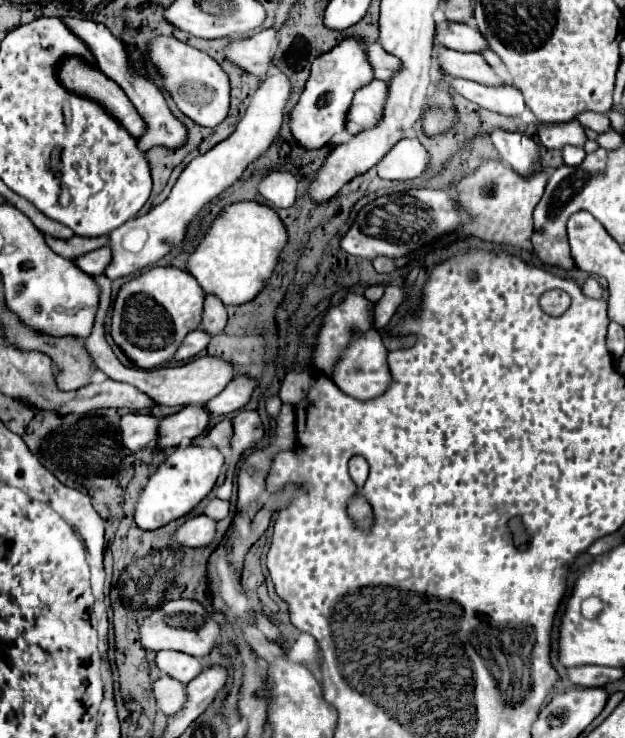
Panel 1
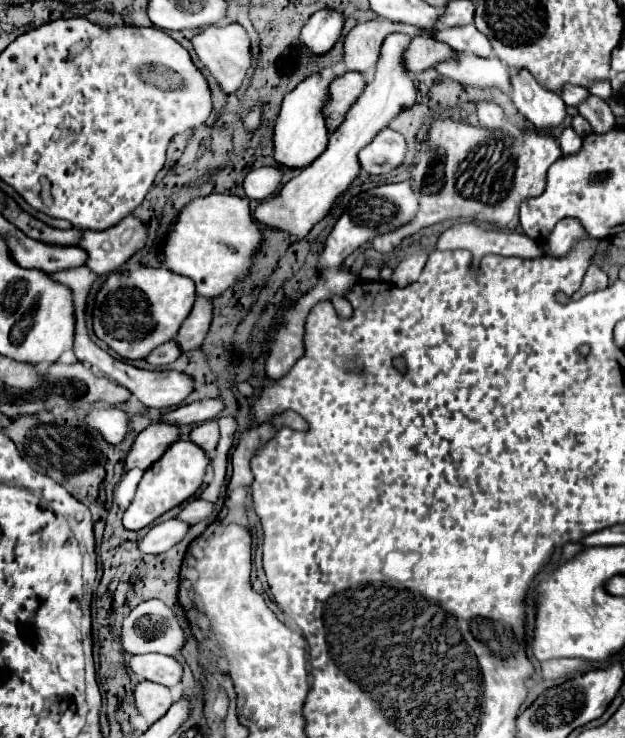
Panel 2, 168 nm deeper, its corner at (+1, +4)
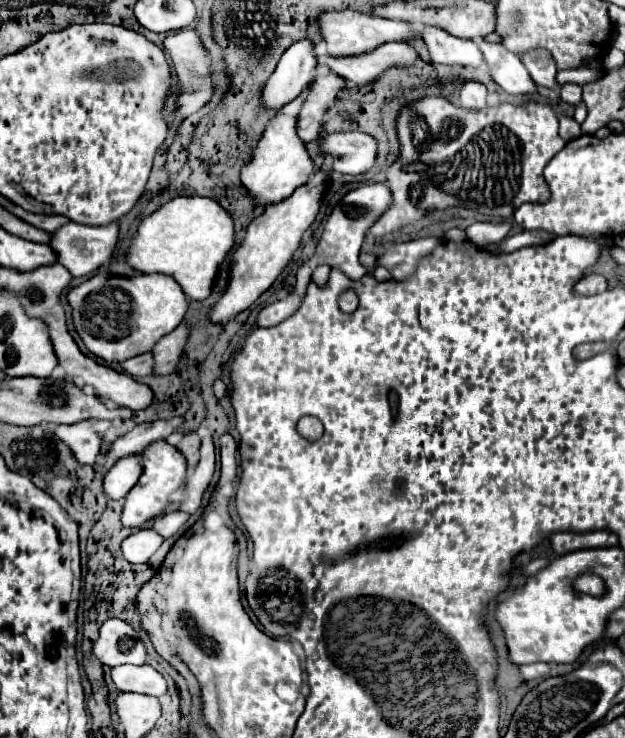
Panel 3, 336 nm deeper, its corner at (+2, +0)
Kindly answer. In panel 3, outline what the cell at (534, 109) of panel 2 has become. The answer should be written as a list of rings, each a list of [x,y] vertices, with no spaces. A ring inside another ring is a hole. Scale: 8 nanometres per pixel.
[[[480,42],[480,50],[484,60],[492,72],[492,80],[502,86],[512,96],[532,96],[538,94],[536,82],[530,78],[526,66],[516,54],[510,54],[502,44],[488,44]]]

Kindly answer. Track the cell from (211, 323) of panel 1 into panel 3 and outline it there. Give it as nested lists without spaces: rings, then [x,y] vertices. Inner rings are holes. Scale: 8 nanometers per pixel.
[[[180,324],[178,328],[174,328],[168,336],[164,336],[154,348],[154,372],[156,374],[170,374],[176,372],[176,366],[180,362],[180,356],[184,352],[184,346],[188,342],[188,334],[190,334],[190,326],[188,324]]]

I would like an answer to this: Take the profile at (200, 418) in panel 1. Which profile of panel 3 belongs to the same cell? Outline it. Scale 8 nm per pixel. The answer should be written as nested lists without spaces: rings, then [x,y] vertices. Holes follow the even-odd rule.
[[[126,456],[126,458],[120,458],[112,468],[110,472],[104,476],[104,492],[118,500],[122,496],[126,496],[130,492],[130,488],[138,482],[138,478],[142,476],[142,458],[140,456]]]

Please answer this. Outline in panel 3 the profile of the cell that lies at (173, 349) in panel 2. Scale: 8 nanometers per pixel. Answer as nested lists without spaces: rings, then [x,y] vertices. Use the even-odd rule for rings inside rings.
[[[146,352],[146,354],[134,356],[126,362],[122,362],[120,366],[124,372],[128,372],[132,376],[148,376],[148,374],[154,374],[154,356],[150,352]]]

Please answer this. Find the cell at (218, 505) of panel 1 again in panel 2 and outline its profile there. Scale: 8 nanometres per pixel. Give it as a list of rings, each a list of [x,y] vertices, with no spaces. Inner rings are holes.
[[[195,498],[195,500],[189,502],[175,518],[183,520],[183,522],[187,522],[187,524],[197,524],[197,522],[205,520],[205,518],[211,516],[211,514],[213,514],[213,504]]]

